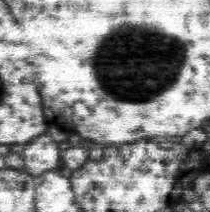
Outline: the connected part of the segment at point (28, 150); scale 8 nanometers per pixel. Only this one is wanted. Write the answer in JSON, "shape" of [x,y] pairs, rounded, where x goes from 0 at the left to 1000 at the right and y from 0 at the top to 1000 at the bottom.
{"shape":[[[181,642],[124,698],[105,708],[119,769],[105,802],[143,816],[162,835],[276,792],[286,774],[290,708],[276,670],[248,660],[238,642]]]}

